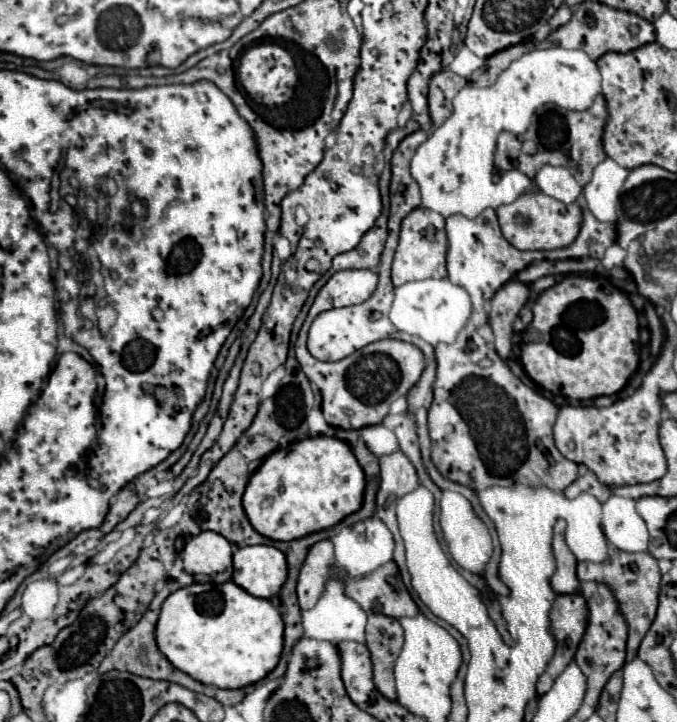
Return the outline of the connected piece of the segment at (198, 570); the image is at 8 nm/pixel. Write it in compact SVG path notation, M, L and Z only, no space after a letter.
M214 531L188 537L180 553L184 571L194 579L226 583L232 577L232 545Z

